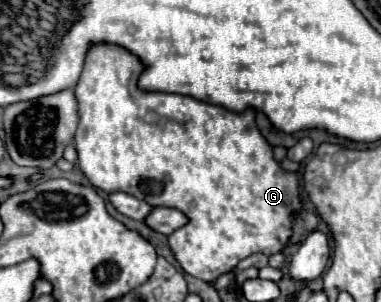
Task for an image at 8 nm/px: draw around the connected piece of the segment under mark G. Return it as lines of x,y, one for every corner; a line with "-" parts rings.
92,45
88,55
86,55
86,65
84,71
80,75
80,81
74,89
76,99
78,99
78,113
80,113
80,123
74,135
74,147
78,151
78,165
82,169
82,173
88,177
88,181
98,187
104,189
106,193
112,191
124,191
134,195
136,199
148,201
148,205
152,207
174,207
178,211
182,211
188,217
188,223
180,229
176,229
176,233
168,235
168,245
172,255
176,257
176,261
180,263
180,267
202,281
214,281
218,275
232,271
236,267
236,263
240,259
246,259
254,253
264,253
264,255
272,255
278,253
286,247
286,243
292,237
292,225
294,225
294,213
302,209
302,201
298,195
298,175
296,173
288,173
280,167
280,163
274,159
272,155
272,147
266,143
266,139
260,135
256,123
254,123
254,111
248,109
244,113
232,113
220,105
210,105
204,101
196,101
194,97
186,97
186,95
172,95
172,93
146,93
140,91
136,85
132,85
132,73
140,73
142,71
142,63
138,61
138,57
134,57
132,53
128,53
126,49
118,47
118,45

